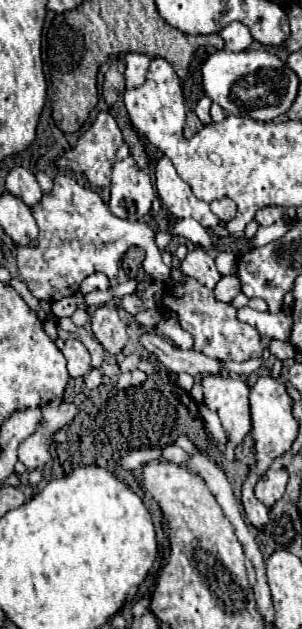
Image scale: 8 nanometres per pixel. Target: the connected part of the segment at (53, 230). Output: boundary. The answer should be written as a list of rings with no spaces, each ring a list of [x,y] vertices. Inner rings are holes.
[[[59,173],[53,183],[53,191],[43,195],[43,199],[31,207],[31,213],[39,225],[39,245],[17,247],[19,273],[37,299],[53,303],[67,295],[75,295],[81,281],[97,271],[113,279],[117,275],[117,263],[121,255],[131,245],[145,249],[145,273],[151,279],[169,279],[171,269],[167,265],[157,265],[157,229],[153,225],[115,217],[101,197],[95,191],[81,187],[73,175]]]

